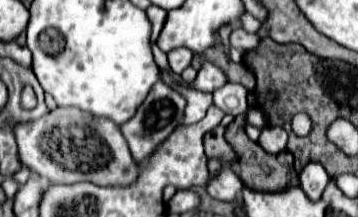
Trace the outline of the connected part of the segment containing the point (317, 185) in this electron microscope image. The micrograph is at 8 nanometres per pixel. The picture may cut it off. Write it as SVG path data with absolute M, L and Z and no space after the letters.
M310 163L310 165L306 165L306 169L302 169L302 173L300 173L300 181L302 181L302 191L310 197L310 199L314 199L314 201L318 201L320 197L322 197L322 193L324 193L324 189L326 189L326 185L330 183L330 175L326 173L326 169L322 169L322 165L318 165L318 163Z

